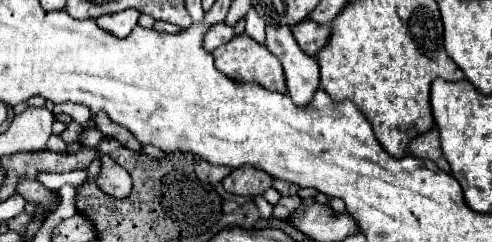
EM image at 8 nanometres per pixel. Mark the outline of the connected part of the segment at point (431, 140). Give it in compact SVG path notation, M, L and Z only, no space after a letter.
M435 126L429 132L411 138L411 142L409 142L407 148L409 148L409 152L413 156L427 158L427 160L435 162L443 172L449 172L449 164L443 158L443 152L441 152L441 146L439 146L439 130Z

